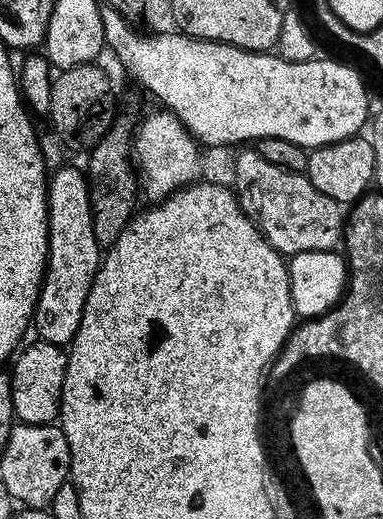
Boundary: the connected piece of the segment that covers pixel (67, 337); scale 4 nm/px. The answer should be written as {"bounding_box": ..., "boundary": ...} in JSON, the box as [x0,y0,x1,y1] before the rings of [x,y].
{"bounding_box":[32,166,100,348],"boundary":[[[62,166],[51,173],[46,191],[48,208],[48,256],[46,276],[42,291],[34,306],[32,330],[41,341],[51,342],[63,348],[69,347],[80,328],[84,316],[84,304],[88,304],[88,292],[98,271],[100,247],[96,232],[92,232],[92,204],[87,175],[74,166]]]}

